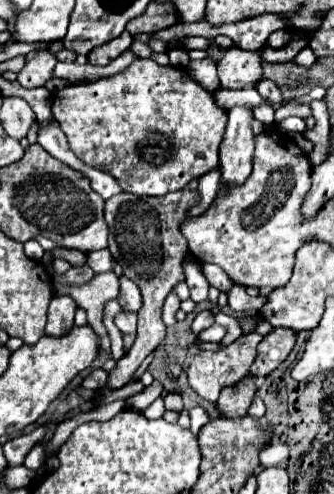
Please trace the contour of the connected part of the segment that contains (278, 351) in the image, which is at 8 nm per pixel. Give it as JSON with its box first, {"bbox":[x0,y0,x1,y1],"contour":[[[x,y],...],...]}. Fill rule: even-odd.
{"bbox":[251,327,297,375],"contour":[[[275,327],[271,333],[267,333],[257,345],[257,359],[251,365],[251,375],[269,375],[273,369],[277,369],[279,363],[283,363],[291,353],[295,339],[297,333],[293,329]]]}

